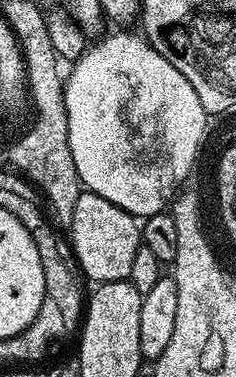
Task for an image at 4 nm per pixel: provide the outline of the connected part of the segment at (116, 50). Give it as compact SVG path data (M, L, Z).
M111 34L108 38L100 37L98 39L100 42L96 46L94 43L90 48L84 50L74 65L70 67L70 70L72 68L71 74L69 70L66 75L63 99L69 124L69 148L73 152L73 164L77 164L80 183L90 193L105 196L105 200L109 200L109 204L117 204L117 208L125 208L125 212L129 212L134 218L146 220L152 218L154 214L164 213L168 209L169 203L176 197L177 191L180 189L178 186L190 176L191 169L195 166L195 157L198 156L199 149L203 146L203 137L207 134L209 115L201 104L193 84L189 84L189 80L169 62L165 55L157 53L146 37L136 34Z

